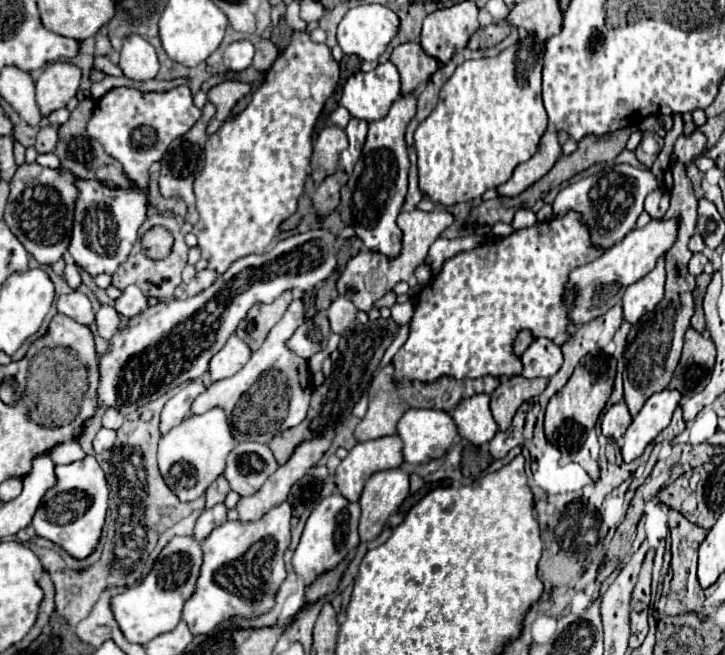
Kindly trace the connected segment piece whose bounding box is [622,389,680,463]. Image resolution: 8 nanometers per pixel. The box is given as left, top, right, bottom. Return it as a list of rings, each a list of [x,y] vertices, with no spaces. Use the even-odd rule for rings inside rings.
[[[664,389],[660,393],[654,393],[642,407],[642,411],[632,419],[630,429],[624,433],[624,445],[622,445],[622,459],[626,463],[638,459],[646,445],[656,439],[660,431],[664,431],[670,425],[672,413],[678,407],[680,393],[672,389]]]

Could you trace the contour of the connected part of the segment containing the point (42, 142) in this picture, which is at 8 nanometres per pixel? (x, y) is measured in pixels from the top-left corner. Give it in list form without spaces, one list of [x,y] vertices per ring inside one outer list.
[[[48,125],[48,127],[42,127],[38,131],[34,147],[38,153],[52,153],[56,149],[56,143],[58,143],[58,129]]]

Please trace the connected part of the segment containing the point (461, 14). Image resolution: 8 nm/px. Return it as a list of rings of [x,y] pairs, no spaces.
[[[462,1],[448,9],[434,11],[424,19],[420,47],[426,55],[448,63],[458,49],[466,47],[478,27],[478,7],[472,1]]]

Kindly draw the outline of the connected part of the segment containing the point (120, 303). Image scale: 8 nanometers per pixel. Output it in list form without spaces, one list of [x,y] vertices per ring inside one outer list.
[[[130,285],[130,287],[122,289],[122,295],[116,299],[114,307],[116,307],[116,311],[120,315],[130,319],[130,317],[142,313],[148,307],[148,299],[146,299],[146,295],[136,285]]]

